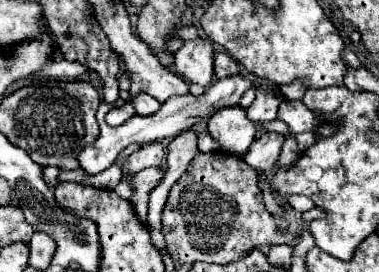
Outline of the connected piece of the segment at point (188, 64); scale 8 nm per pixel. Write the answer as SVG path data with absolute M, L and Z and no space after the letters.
M197 38L193 42L185 42L175 52L175 70L193 84L201 84L203 88L211 86L215 62L215 48L209 40Z

